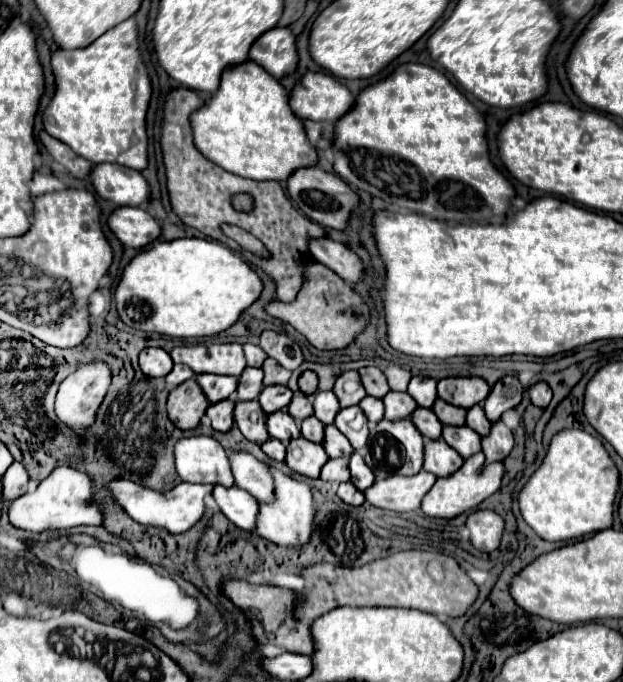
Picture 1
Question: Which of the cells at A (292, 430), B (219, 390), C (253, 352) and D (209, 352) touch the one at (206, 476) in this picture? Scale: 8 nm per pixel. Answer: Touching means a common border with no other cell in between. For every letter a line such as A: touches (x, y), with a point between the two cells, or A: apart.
A: apart
B: apart
C: apart
D: apart

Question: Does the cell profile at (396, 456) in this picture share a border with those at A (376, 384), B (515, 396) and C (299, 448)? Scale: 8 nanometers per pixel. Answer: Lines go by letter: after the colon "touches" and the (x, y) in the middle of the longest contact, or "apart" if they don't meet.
A: apart
B: apart
C: apart

